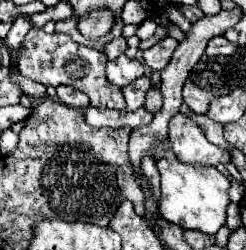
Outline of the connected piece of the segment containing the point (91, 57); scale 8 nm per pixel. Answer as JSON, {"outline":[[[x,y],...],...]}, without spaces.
{"outline":[[[31,28],[31,32],[23,40],[23,48],[19,52],[19,70],[23,76],[43,84],[43,86],[55,86],[55,84],[69,84],[73,88],[79,88],[91,98],[91,106],[95,108],[115,108],[125,110],[125,100],[121,94],[121,88],[115,88],[107,76],[105,76],[107,56],[97,50],[83,44],[73,42],[67,34],[47,34],[43,30]]]}

